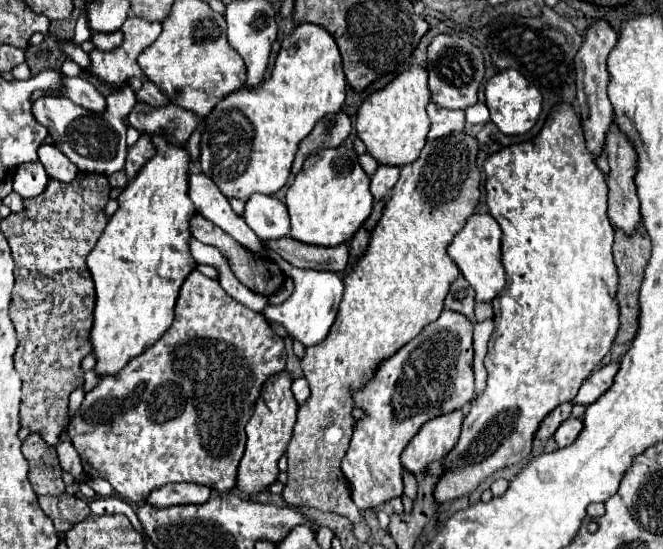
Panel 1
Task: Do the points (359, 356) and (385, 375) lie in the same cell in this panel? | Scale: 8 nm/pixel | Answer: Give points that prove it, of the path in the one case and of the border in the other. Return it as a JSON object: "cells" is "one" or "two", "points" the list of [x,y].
{"cells":"two","points":[[355,406],[353,401],[355,391],[360,391],[369,380],[374,378],[378,366],[384,360],[393,356],[402,346],[405,346],[420,333]]}

